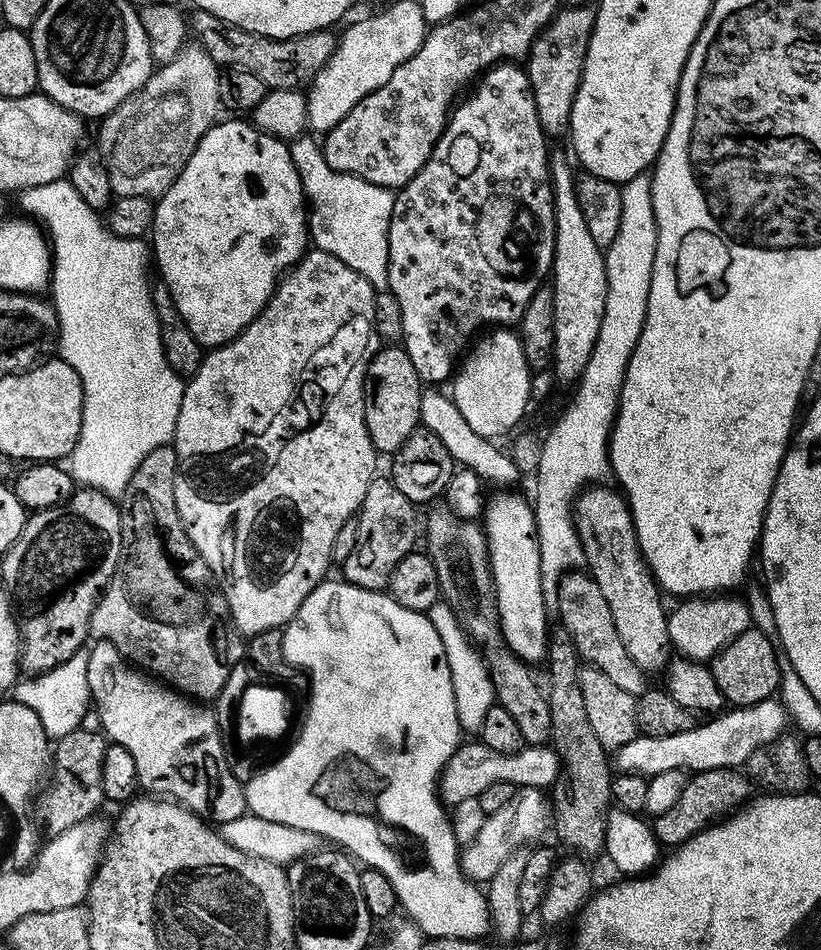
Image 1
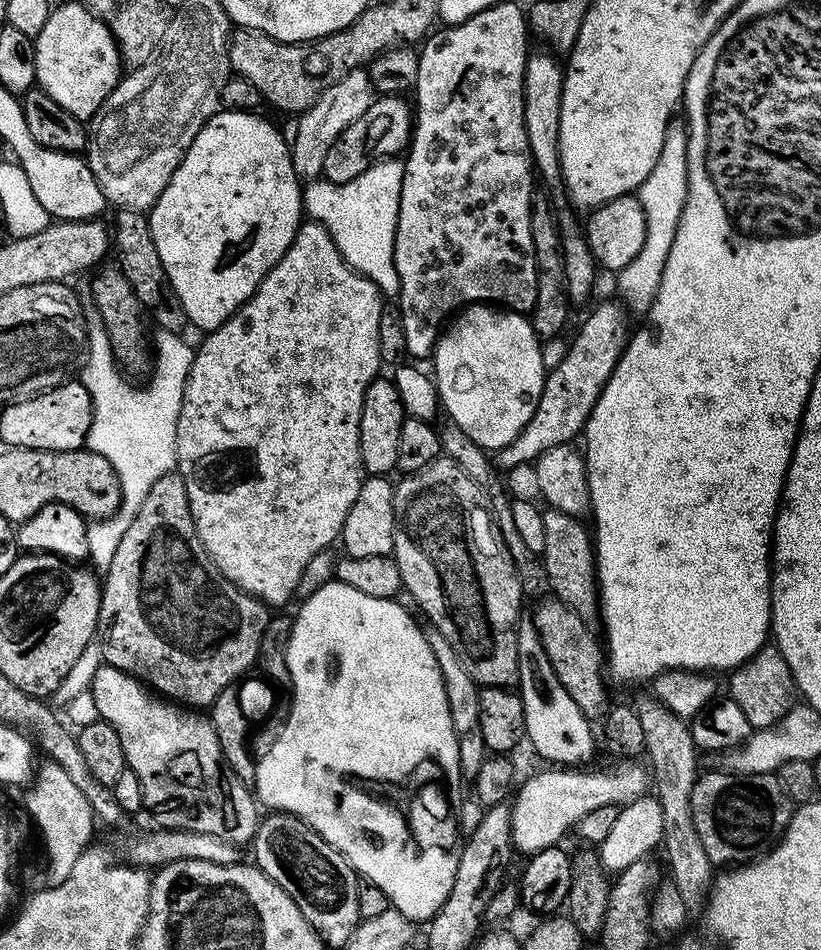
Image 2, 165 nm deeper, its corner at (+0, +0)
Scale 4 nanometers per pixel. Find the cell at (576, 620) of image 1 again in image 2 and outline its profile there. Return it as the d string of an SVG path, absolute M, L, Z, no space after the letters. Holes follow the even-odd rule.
M557 508L543 509L543 533L545 546L542 559L548 575L548 587L574 614L584 620L595 621L600 606L600 594L596 582L596 553L594 551L594 536L583 523L581 517L571 516Z

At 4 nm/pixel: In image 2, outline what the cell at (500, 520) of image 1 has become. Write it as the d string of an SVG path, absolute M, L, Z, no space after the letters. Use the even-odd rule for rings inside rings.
M528 616L521 617L516 629L518 634L518 672L517 687L522 698L525 711L526 732L528 744L547 763L563 766L584 766L594 754L594 734L590 726L589 717L582 714L582 710L575 705L562 687L562 682L554 672L550 660L542 644L541 634L535 621Z

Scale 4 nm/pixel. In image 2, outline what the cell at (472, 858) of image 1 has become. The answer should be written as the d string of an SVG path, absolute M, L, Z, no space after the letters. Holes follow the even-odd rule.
M548 766L545 768L545 772L536 772L532 777L529 778L528 781L525 782L525 784L523 781L523 783L519 785L518 791L514 796L514 801L516 800L516 802L514 803L513 801L510 806L512 810L512 846L517 853L524 852L523 854L531 854L559 845L561 841L563 841L560 839L562 839L563 836L567 834L567 832L571 833L573 829L575 829L577 822L579 822L582 818L586 818L586 814L590 814L590 810L598 810L598 806L610 806L611 804L615 804L617 806L630 804L634 800L640 799L640 797L645 795L645 793L647 793L650 788L649 773L647 776L647 774L644 773L640 768L628 768L625 770L625 772L584 772L588 770L577 770L575 767L563 766Z

